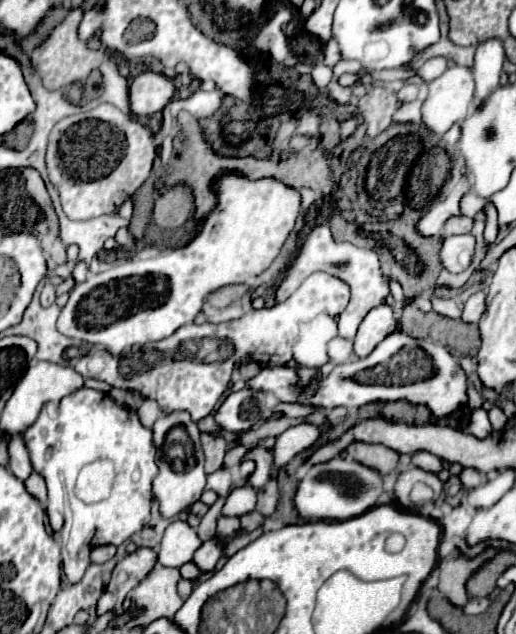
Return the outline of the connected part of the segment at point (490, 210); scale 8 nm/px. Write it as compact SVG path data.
M487 202L481 212L485 214L485 244L493 244L497 240L497 234L499 234L499 224L497 224L497 212L495 212L495 206L491 202Z

